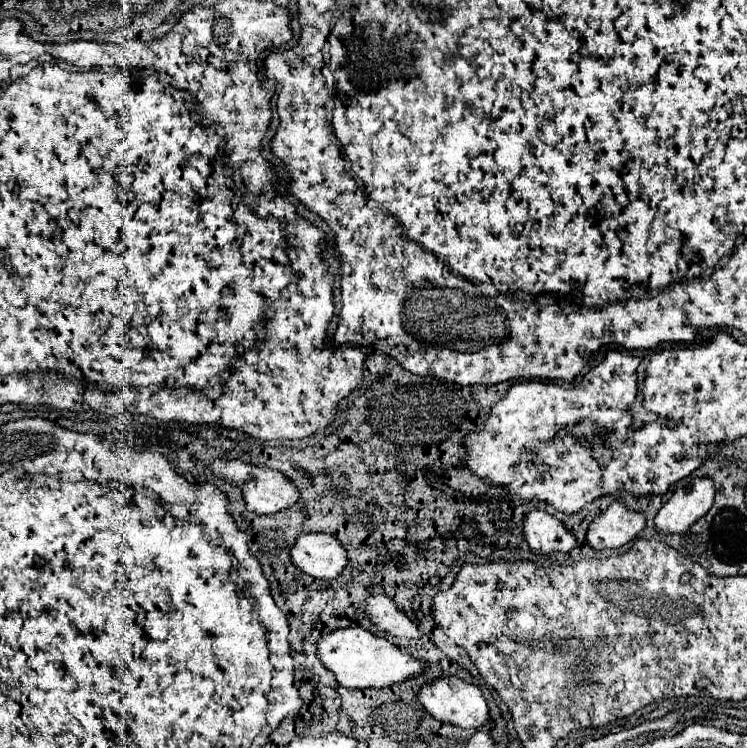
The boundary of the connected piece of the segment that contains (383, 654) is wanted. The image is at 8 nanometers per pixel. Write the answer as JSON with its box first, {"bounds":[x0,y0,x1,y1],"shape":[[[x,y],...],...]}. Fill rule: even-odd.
{"bounds":[317,626,425,688],"shape":[[[353,626],[353,628],[343,628],[335,630],[331,634],[321,636],[319,640],[319,650],[317,650],[319,660],[329,668],[335,676],[337,682],[345,688],[387,688],[399,682],[405,682],[409,678],[415,678],[425,672],[425,664],[421,660],[415,660],[407,654],[403,654],[391,640],[383,636],[375,636],[373,632]]]}

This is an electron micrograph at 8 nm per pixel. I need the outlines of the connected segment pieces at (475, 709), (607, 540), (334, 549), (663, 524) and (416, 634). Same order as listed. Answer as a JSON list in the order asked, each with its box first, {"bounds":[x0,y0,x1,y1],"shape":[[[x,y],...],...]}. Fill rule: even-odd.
[{"bounds":[419,678,489,728],"shape":[[[441,678],[435,680],[427,686],[423,686],[423,690],[419,692],[419,702],[429,710],[429,714],[433,714],[433,718],[445,722],[445,724],[453,724],[457,728],[481,728],[487,724],[489,720],[489,706],[481,694],[481,690],[475,684],[467,684],[459,678]]]},{"bounds":[587,500,645,550],"shape":[[[621,500],[613,502],[601,516],[597,516],[587,532],[587,544],[595,550],[621,548],[635,540],[645,528],[645,516],[625,508]]]},{"bounds":[291,534,347,580],"shape":[[[301,534],[291,550],[293,564],[305,574],[331,580],[347,566],[347,550],[331,534]]]},{"bounds":[655,478,715,534],"shape":[[[693,478],[687,486],[673,492],[667,504],[655,516],[655,528],[663,534],[685,532],[713,506],[715,486],[709,478]]]},{"bounds":[363,596,421,638],"shape":[[[369,596],[363,602],[363,610],[369,612],[369,620],[379,626],[379,630],[389,636],[401,638],[421,638],[421,630],[413,620],[407,618],[403,608],[399,608],[389,596]]]}]

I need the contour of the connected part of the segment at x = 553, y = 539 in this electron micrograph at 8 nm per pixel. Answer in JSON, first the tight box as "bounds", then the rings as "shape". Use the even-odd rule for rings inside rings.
{"bounds":[525,510,577,556],"shape":[[[531,510],[525,516],[525,540],[537,556],[553,556],[553,552],[569,554],[577,540],[575,536],[549,512]]]}

